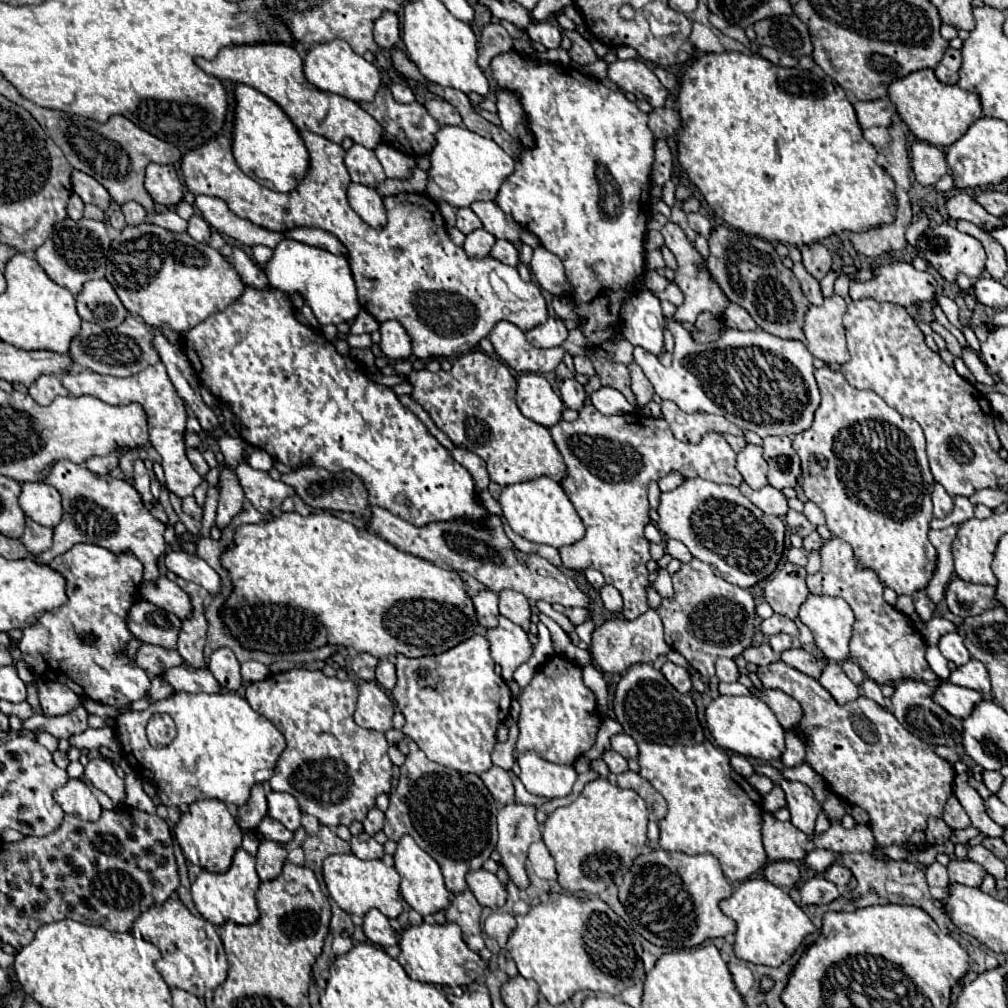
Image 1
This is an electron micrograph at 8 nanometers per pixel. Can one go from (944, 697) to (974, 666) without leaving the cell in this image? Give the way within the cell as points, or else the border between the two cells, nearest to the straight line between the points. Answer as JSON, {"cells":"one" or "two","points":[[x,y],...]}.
{"cells":"two","points":[[946,681],[963,688],[970,688],[977,692],[983,692],[983,694],[991,695]]}

